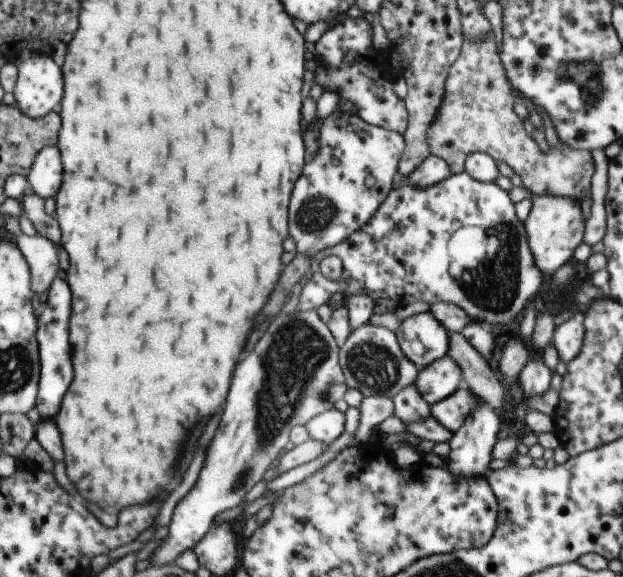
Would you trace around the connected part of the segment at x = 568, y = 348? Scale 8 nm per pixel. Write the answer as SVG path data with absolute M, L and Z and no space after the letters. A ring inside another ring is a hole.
M574 317L560 323L552 335L553 345L559 359L566 365L578 357L585 343L585 325L581 318Z

